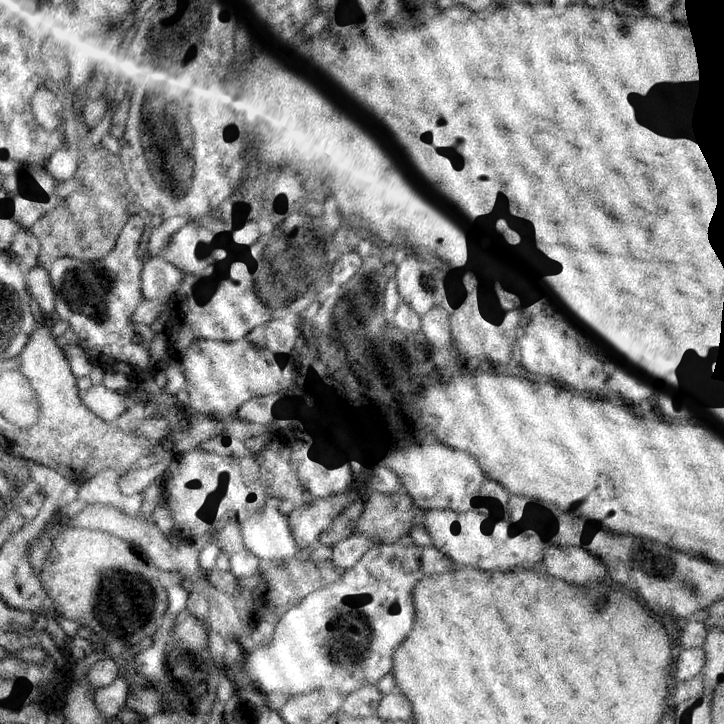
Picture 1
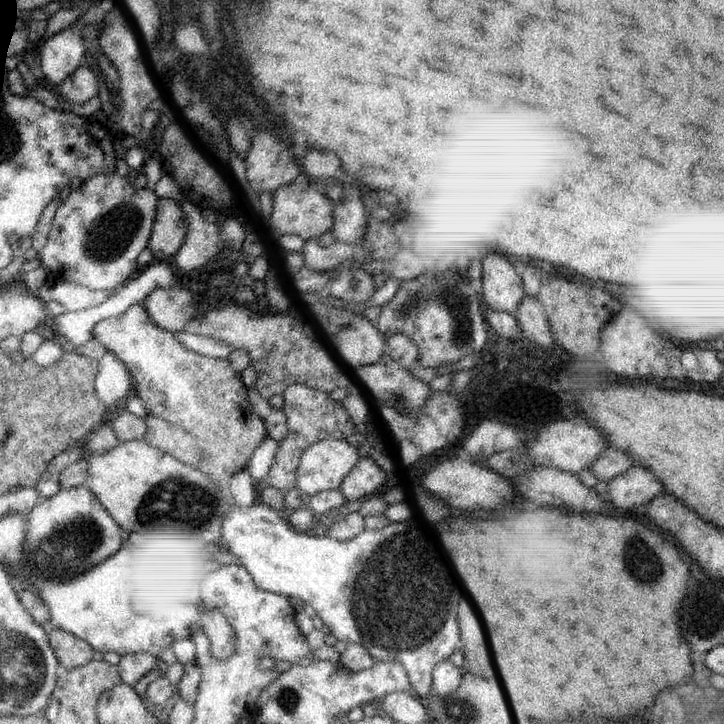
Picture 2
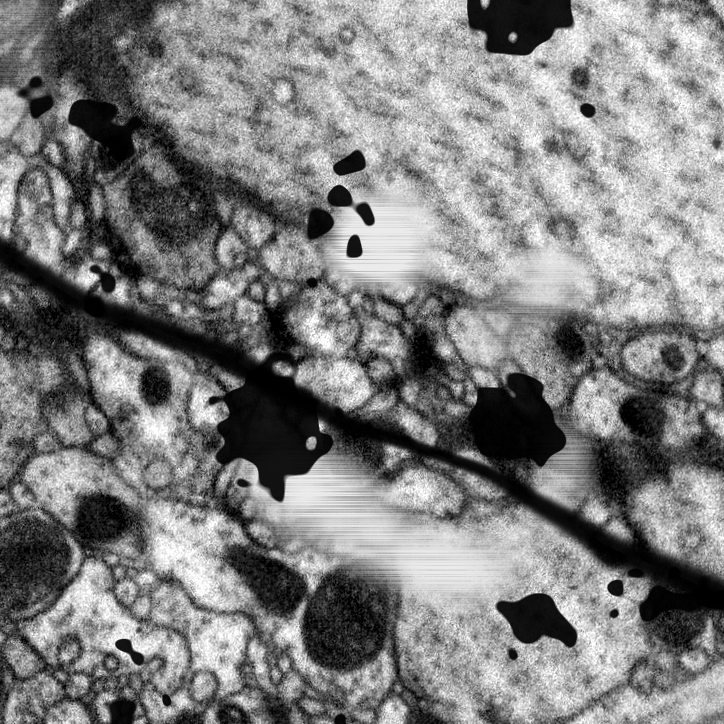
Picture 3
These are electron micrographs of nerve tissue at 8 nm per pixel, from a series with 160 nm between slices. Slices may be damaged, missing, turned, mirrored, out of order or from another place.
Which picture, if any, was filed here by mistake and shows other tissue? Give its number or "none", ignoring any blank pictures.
none

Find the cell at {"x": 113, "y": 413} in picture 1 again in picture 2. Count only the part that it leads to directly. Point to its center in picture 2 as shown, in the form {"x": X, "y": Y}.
{"x": 171, "y": 307}

